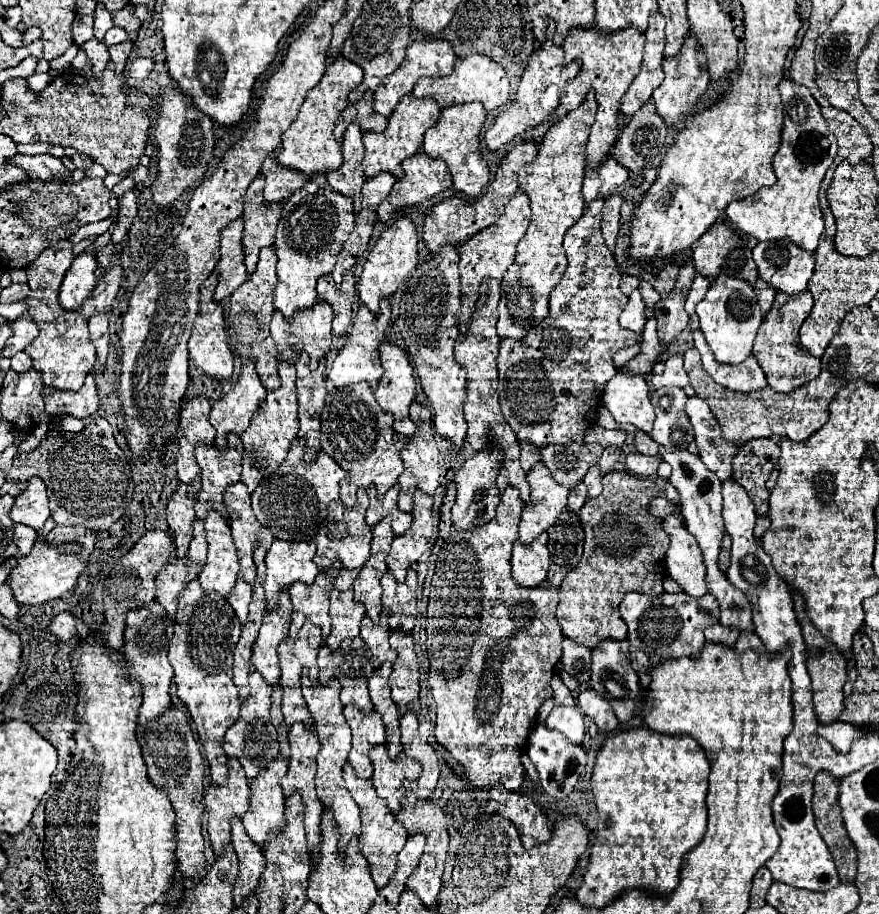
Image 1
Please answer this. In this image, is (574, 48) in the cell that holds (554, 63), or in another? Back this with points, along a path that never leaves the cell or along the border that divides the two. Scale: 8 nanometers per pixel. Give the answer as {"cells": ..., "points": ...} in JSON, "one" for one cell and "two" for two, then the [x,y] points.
{"cells":"two","points":[[560,104],[565,86],[570,82],[570,79],[578,76],[581,69],[581,62],[579,60],[572,61],[571,63],[565,60],[562,46]]}

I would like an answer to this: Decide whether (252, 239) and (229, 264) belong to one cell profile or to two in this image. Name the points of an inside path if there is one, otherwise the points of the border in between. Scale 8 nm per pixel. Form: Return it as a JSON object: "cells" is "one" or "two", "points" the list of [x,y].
{"cells":"two","points":[[242,216],[245,225],[242,235],[242,245],[245,253],[246,269],[249,274]]}

